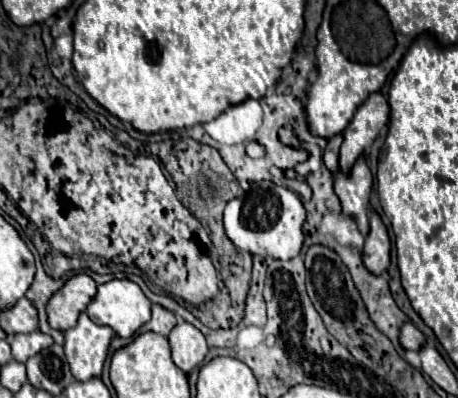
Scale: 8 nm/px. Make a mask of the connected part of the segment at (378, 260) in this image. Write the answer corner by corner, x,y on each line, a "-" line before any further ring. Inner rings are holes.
371,212
369,216
369,234
363,244
363,264
369,272
381,274
389,266
391,256
391,242
385,224
377,216
377,212

